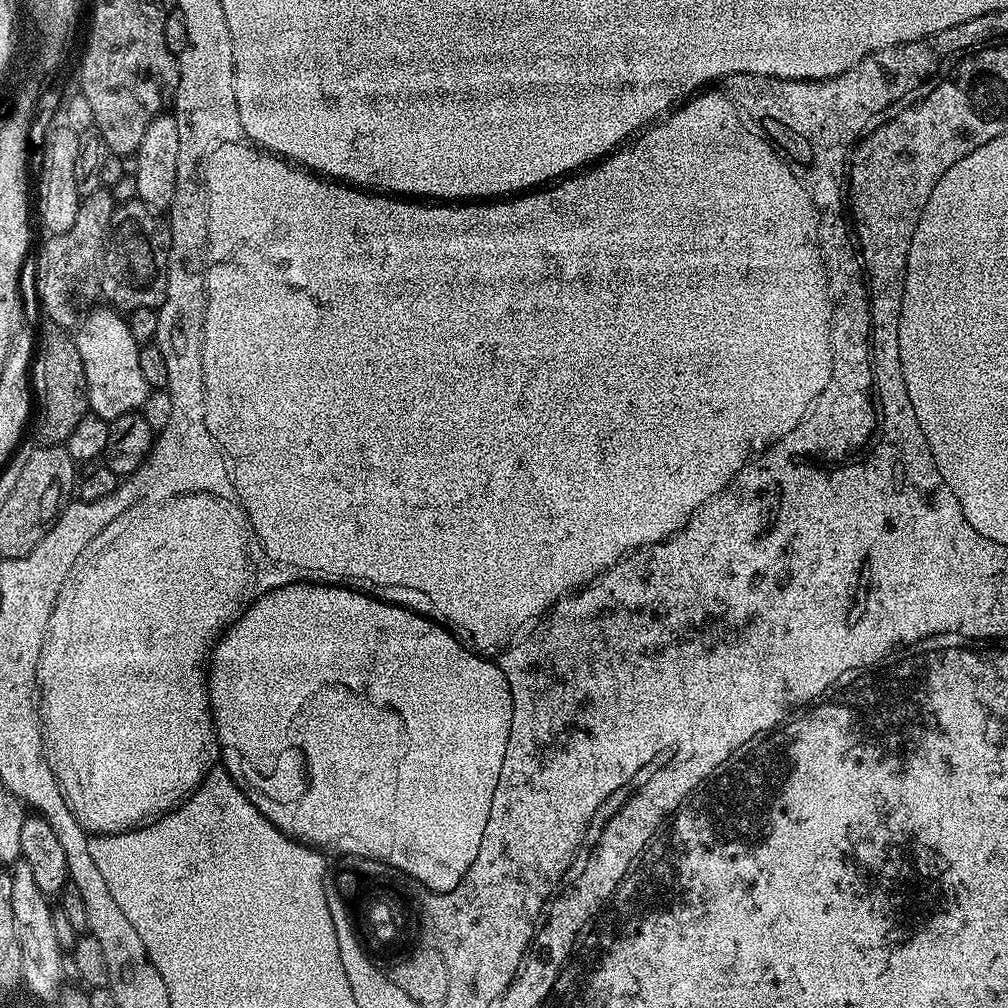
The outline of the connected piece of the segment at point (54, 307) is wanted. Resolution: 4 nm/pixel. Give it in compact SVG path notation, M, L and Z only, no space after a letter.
M101 186L94 194L81 199L74 226L65 232L49 235L40 252L35 253L39 307L43 315L48 315L47 319L59 328L75 329L85 313L101 299L100 273L104 270L104 249L108 247L112 216L117 207L111 191Z

